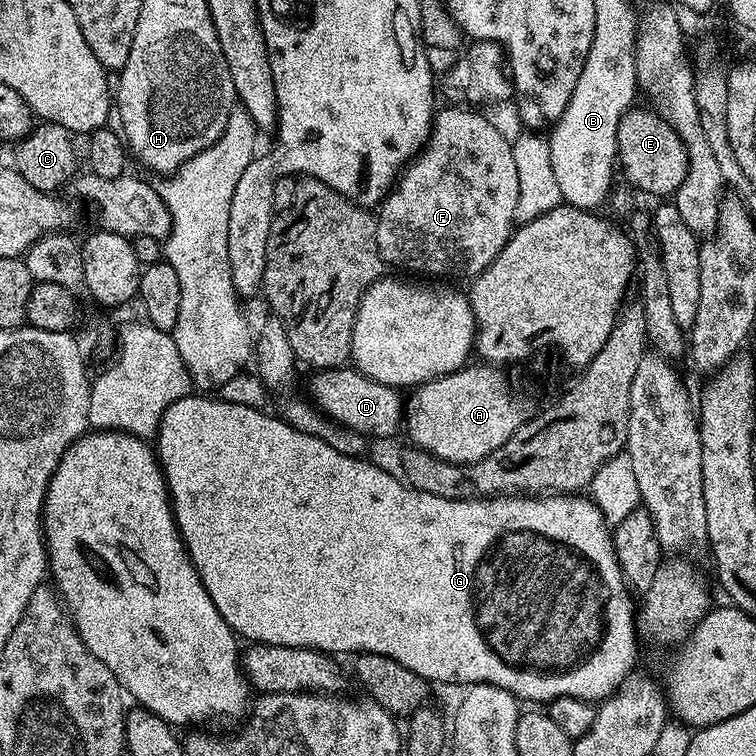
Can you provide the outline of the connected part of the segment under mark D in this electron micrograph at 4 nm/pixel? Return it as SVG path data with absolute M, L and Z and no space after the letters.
M341 366L339 368L325 368L317 371L312 380L311 403L315 404L329 420L341 424L349 432L356 432L359 436L371 438L371 436L392 436L396 431L401 431L404 419L405 401L400 400L401 394L395 387L383 385L382 382L374 381L352 366Z

